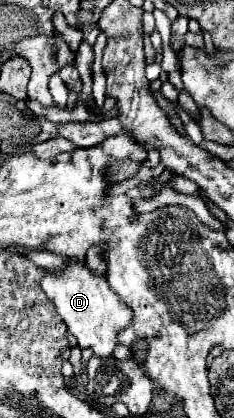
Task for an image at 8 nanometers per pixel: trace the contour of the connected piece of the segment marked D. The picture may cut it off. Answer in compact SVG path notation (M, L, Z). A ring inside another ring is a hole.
M65 259L65 271L49 271L43 277L41 289L53 301L59 317L65 321L67 329L77 337L81 349L89 347L97 357L109 357L117 345L117 335L131 325L131 307L127 307L107 285L105 275L93 275L85 263Z

